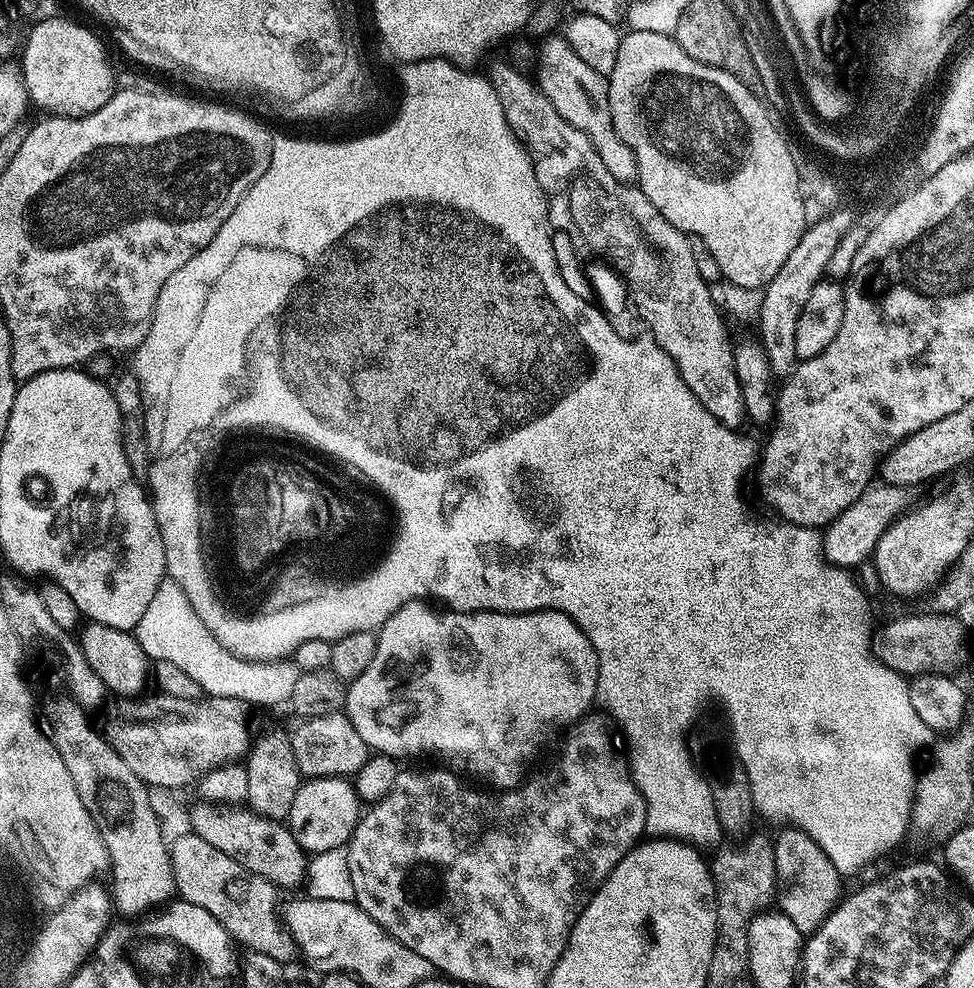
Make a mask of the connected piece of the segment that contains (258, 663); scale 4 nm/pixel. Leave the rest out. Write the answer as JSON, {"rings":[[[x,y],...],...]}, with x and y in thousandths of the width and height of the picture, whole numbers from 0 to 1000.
{"rings":[[[169,585],[164,591],[164,596],[158,601],[158,609],[154,609],[154,614],[150,616],[150,621],[146,621],[146,627],[142,629],[142,634],[138,638],[138,643],[142,654],[146,654],[146,658],[152,663],[153,669],[159,670],[165,668],[166,670],[179,670],[179,674],[183,674],[190,682],[195,682],[195,686],[199,686],[199,690],[203,690],[206,701],[223,704],[224,706],[244,706],[245,709],[254,711],[256,714],[262,713],[291,713],[295,714],[301,701],[302,694],[305,693],[306,686],[309,682],[308,675],[298,666],[290,668],[249,668],[247,664],[242,664],[236,658],[232,658],[232,654],[228,654],[224,650],[224,646],[220,646],[220,642],[216,642],[216,638],[211,638],[211,634],[207,630],[207,626],[203,626],[203,621],[199,621],[199,613],[195,613],[195,609],[187,605],[187,600],[183,589]]]}

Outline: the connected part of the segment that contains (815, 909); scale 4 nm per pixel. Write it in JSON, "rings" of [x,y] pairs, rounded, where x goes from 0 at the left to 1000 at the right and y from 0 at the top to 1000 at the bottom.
{"rings":[[[805,836],[802,839],[801,843],[796,843],[793,855],[799,919],[807,925],[807,929],[811,929],[811,933],[815,933],[815,937],[819,937],[822,945],[833,945],[839,943],[846,930],[862,913],[864,884],[858,880],[853,866],[844,860],[844,856],[840,856],[840,852],[832,848],[832,844],[816,836]]]}

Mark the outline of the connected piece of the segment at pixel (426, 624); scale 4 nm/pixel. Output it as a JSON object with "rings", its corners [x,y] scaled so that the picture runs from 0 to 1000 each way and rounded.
{"rings":[[[422,607],[421,610],[413,612],[413,614],[389,636],[386,640],[384,666],[380,666],[380,674],[376,674],[376,678],[372,678],[372,682],[368,682],[368,686],[356,693],[355,699],[352,701],[352,720],[355,722],[359,732],[363,735],[363,739],[368,739],[368,743],[372,743],[372,749],[378,753],[379,758],[381,758],[383,762],[403,767],[412,767],[411,765],[431,765],[434,761],[439,765],[469,765],[470,768],[476,769],[476,777],[478,780],[486,781],[487,784],[494,785],[497,789],[502,789],[502,791],[505,793],[502,795],[504,795],[506,799],[521,800],[528,798],[539,788],[540,780],[538,781],[538,776],[553,763],[554,756],[556,756],[574,737],[576,737],[576,739],[582,738],[584,735],[590,733],[592,729],[598,728],[605,718],[613,712],[612,695],[614,694],[614,686],[616,685],[614,662],[610,658],[606,646],[602,646],[600,639],[598,639],[598,637],[595,637],[595,635],[593,635],[593,633],[579,619],[570,619],[569,617],[561,617],[560,615],[554,619],[466,619],[463,617],[452,617],[456,619],[447,619],[443,613],[445,614],[443,610],[436,609],[435,607]]]}

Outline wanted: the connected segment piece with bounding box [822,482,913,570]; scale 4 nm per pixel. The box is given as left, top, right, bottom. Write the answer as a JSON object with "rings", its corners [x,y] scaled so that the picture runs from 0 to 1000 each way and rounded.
{"rings":[[[907,488],[892,492],[873,513],[864,516],[864,520],[860,520],[860,524],[856,524],[854,529],[845,535],[846,566],[868,577],[878,576],[878,571],[885,570],[890,563],[892,566],[898,560],[901,545],[906,545],[906,540],[921,522],[932,517],[937,509],[936,502],[937,499],[933,495]]]}

